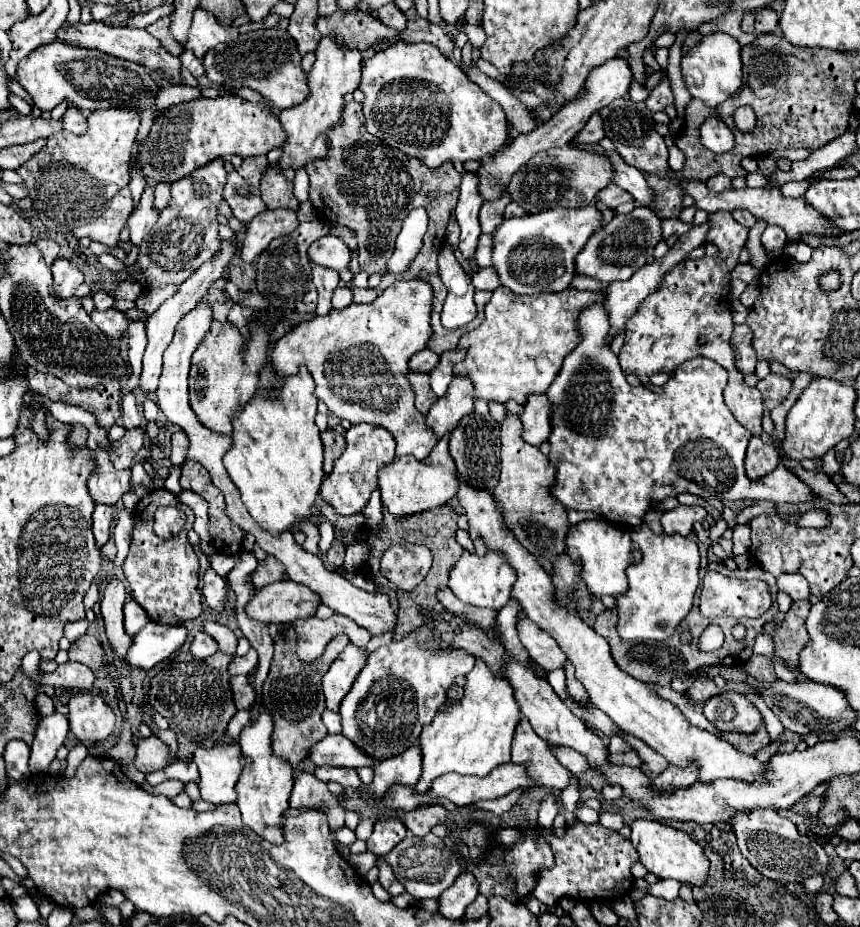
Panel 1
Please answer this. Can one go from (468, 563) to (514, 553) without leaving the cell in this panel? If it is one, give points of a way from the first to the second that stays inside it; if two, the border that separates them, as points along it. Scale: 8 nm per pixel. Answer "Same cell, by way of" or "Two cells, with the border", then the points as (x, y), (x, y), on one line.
Two cells, with the border (488, 552), (500, 552), (504, 555), (506, 563), (513, 567), (514, 573), (516, 573), (516, 580), (511, 588), (511, 598)

